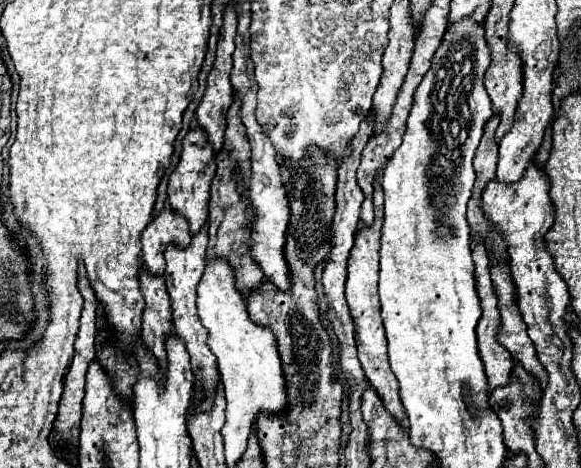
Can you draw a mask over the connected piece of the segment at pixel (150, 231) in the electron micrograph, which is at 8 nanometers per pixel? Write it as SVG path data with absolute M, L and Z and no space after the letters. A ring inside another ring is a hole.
M169 206L161 210L159 216L155 216L149 226L141 234L141 244L143 244L143 264L151 274L163 274L165 272L165 260L163 252L167 244L179 244L187 246L191 242L189 234L189 224L181 214L173 214Z

